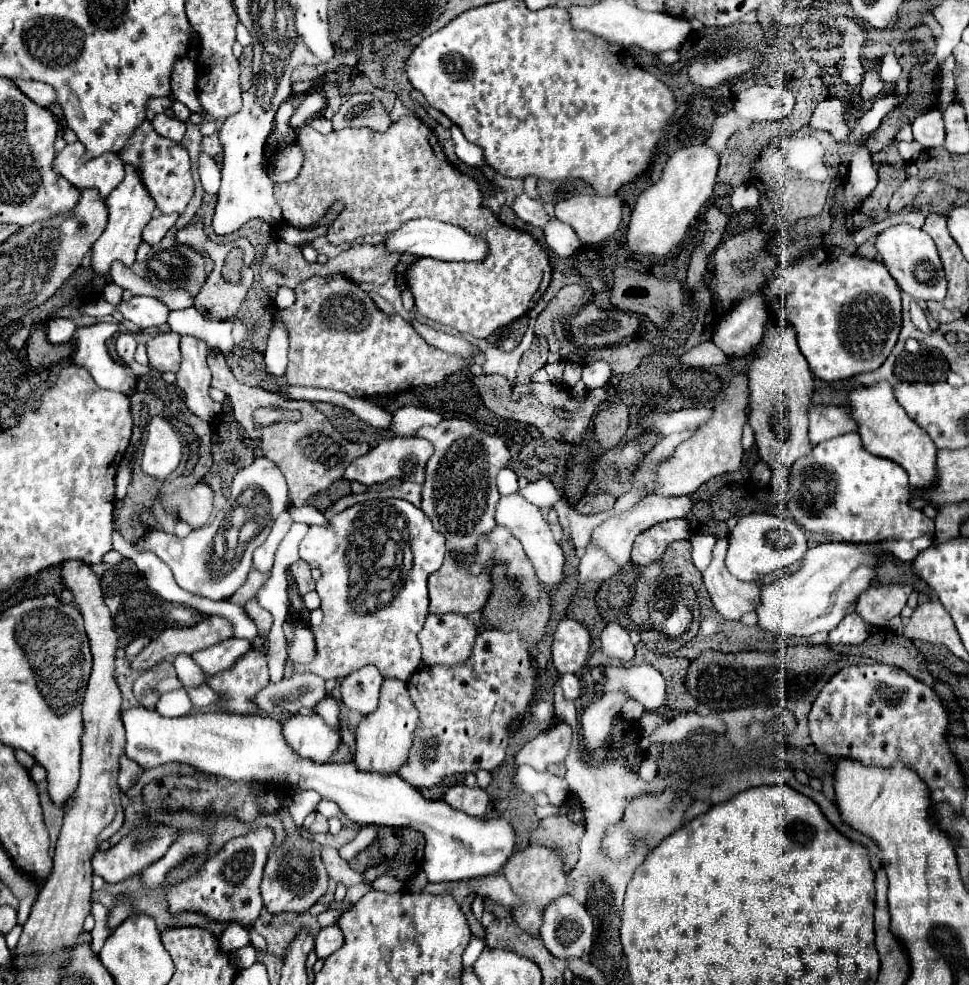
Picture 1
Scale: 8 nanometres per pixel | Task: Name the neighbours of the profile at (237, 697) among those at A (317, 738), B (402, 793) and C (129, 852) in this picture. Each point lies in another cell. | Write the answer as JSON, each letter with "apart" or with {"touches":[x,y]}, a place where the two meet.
{"A":"apart","B":{"touches":[240,713]},"C":"apart"}

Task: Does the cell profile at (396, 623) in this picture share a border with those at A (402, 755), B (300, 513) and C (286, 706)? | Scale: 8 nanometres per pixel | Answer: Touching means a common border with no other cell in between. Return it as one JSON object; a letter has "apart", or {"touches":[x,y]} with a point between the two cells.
{"A":{"touches":[395,678]},"B":{"touches":[319,524]},"C":{"touches":[308,671]}}

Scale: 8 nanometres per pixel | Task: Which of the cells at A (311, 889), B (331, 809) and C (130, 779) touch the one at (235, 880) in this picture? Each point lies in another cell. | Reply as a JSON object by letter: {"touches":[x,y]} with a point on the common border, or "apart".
{"A":{"touches":[262,877]},"B":"apart","C":"apart"}

